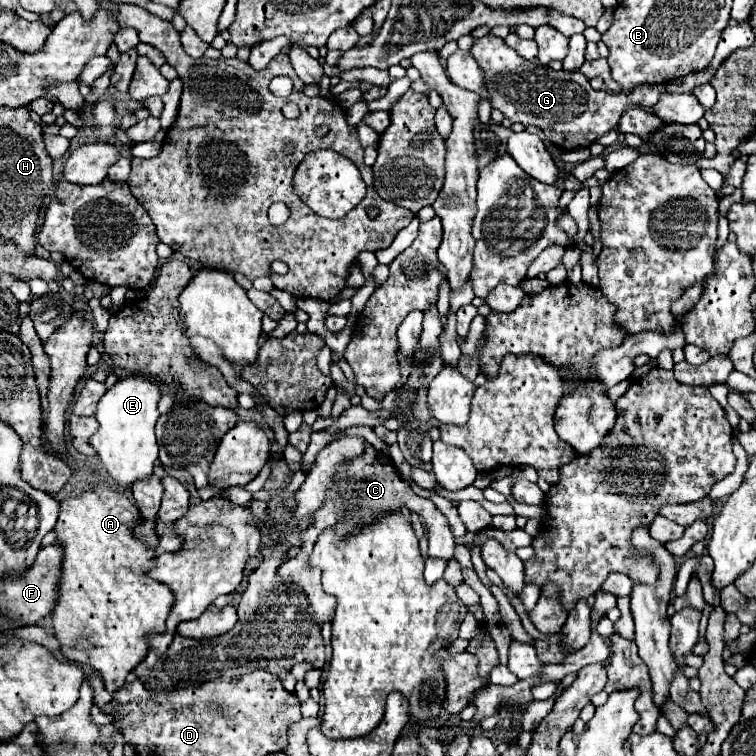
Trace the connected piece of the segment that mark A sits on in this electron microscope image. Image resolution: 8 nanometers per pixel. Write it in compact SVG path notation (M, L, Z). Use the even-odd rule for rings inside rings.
M92 473L92 479L94 479L94 487L92 487L92 489L84 491L82 495L68 497L68 499L60 501L60 511L58 521L56 521L56 527L54 527L54 533L56 533L56 541L58 541L60 547L62 547L62 571L60 571L60 579L58 579L58 599L56 599L56 605L54 605L54 609L52 609L52 627L54 627L56 637L58 637L58 641L60 641L60 651L62 651L62 655L64 655L68 661L84 663L84 665L90 665L92 669L96 669L98 675L102 677L106 689L108 689L110 693L114 693L116 689L122 687L126 675L146 657L148 647L146 647L144 635L150 633L150 631L164 631L164 621L166 621L168 611L170 611L170 607L172 607L172 591L170 591L166 585L160 585L160 583L156 583L154 579L150 579L150 577L146 575L146 569L150 569L150 567L154 565L154 551L148 549L146 545L142 545L142 543L132 535L132 527L134 527L134 523L140 519L140 513L138 513L136 505L134 505L122 491L115 491L103 482L104 479L102 479L100 473ZM82 635L88 635L88 637L92 639L92 643L94 643L92 649L88 649L88 651L76 651L76 649L74 649L74 641L76 641L78 637L82 637Z

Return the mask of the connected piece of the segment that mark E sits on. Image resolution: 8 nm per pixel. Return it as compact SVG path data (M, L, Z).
M132 375L132 377L120 379L98 401L94 417L100 423L100 427L90 437L90 445L96 449L96 455L104 465L106 473L120 487L130 487L138 479L152 477L152 469L158 459L158 443L154 435L154 425L160 417L156 409L158 399L160 399L160 389L156 383L152 383L146 377Z

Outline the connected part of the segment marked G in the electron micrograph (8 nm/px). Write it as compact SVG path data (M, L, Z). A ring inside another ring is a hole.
M486 35L476 39L470 53L486 73L486 89L492 97L492 107L500 109L508 119L512 119L512 111L516 109L516 119L520 123L538 125L558 149L588 147L618 125L620 113L628 105L642 105L650 111L664 93L692 93L696 85L708 83L716 73L716 65L710 65L702 73L690 73L668 85L642 85L629 93L610 93L604 89L594 91L588 77L580 71L554 71L548 65L526 61L498 37Z

